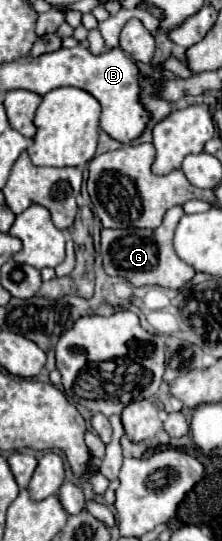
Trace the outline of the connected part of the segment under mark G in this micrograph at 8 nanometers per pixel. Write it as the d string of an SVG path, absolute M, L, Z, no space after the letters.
M172 206L166 210L164 220L158 228L146 230L146 228L126 228L126 230L102 230L102 244L100 254L104 260L104 270L108 276L122 276L134 286L164 286L170 290L182 288L188 280L194 278L196 270L182 262L174 248L172 248L172 236L176 230L176 224L180 216L184 214L182 206Z

